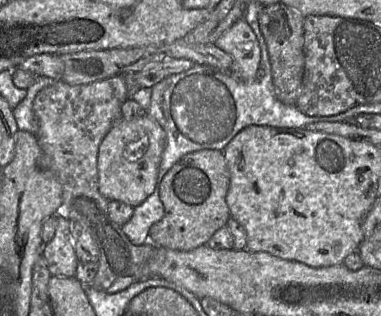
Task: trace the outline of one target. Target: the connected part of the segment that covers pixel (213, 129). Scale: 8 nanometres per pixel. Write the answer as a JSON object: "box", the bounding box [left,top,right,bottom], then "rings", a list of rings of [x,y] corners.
{"box":[122,17,333,246],"rings":[[[243,17],[234,22],[214,43],[232,57],[233,61],[228,70],[221,71],[210,66],[195,64],[184,72],[163,79],[151,88],[151,103],[147,113],[163,128],[166,135],[166,145],[162,154],[154,192],[140,205],[134,207],[131,219],[122,225],[123,233],[134,245],[139,246],[149,242],[150,227],[163,218],[164,206],[159,195],[160,182],[171,167],[185,155],[203,149],[223,151],[242,129],[251,125],[273,128],[303,128],[316,122],[333,122],[333,119],[319,119],[319,116],[308,116],[296,106],[286,105],[277,99],[272,80],[272,69],[267,71],[265,66],[260,66],[261,50],[258,40]]]}

